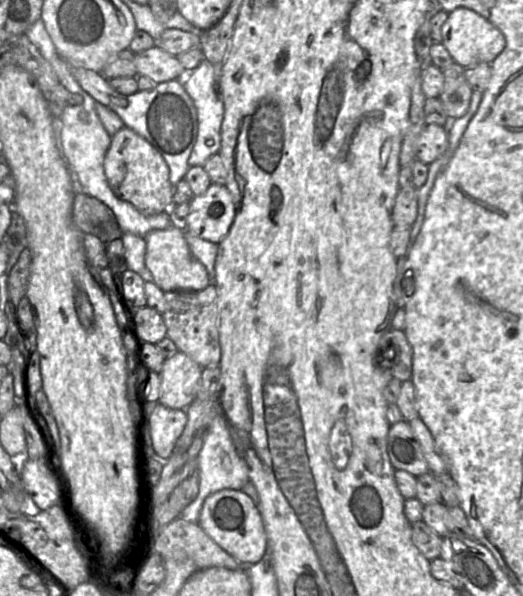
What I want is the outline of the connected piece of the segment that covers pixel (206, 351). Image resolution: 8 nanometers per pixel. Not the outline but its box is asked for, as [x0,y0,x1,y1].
[162,282,221,368]

